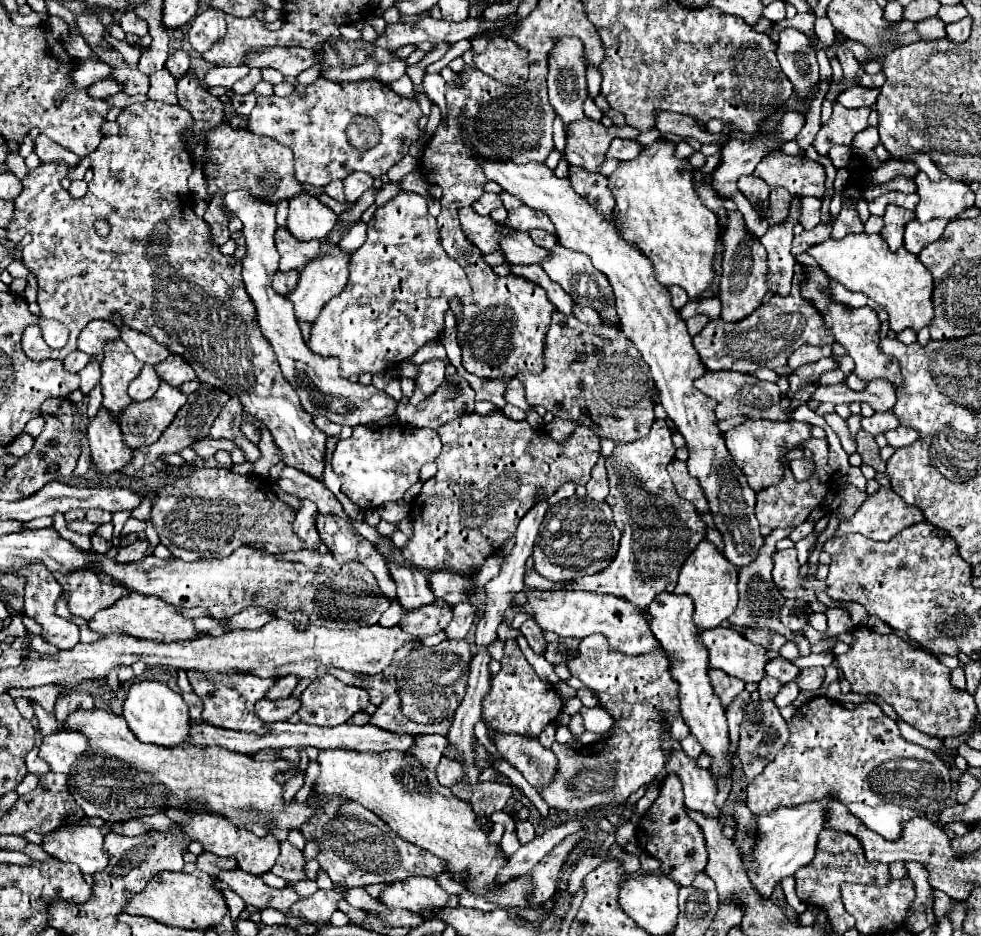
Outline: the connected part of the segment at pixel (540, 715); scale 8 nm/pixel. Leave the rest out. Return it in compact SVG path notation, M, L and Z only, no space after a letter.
M506 640L504 642L504 656L500 660L500 672L496 676L492 676L490 680L490 692L486 694L486 698L482 700L482 720L488 728L488 736L492 740L492 734L522 734L528 738L538 738L540 732L556 720L556 716L562 710L562 700L556 694L552 684L546 684L538 678L538 674L530 668L530 664L526 662L526 658L522 656L518 644L514 640Z

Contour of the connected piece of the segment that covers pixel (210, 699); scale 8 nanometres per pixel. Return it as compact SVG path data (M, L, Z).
M196 669L187 670L187 677L192 684L192 690L202 698L204 710L202 720L210 726L228 728L228 730L240 730L240 732L252 732L258 736L268 734L268 724L262 722L254 714L254 704L266 696L270 686L274 686L276 678L258 678L258 676L206 676L204 672Z

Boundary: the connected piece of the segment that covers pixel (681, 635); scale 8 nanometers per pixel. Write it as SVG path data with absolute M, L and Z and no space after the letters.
M662 592L662 596L658 596L654 604L650 604L650 616L654 616L654 620L650 622L650 628L654 638L666 650L666 656L670 662L670 676L680 686L678 698L680 698L680 710L682 710L684 722L688 724L690 732L698 738L702 748L712 756L714 762L710 772L714 776L722 776L722 772L730 772L730 762L726 760L728 726L726 726L724 708L718 696L714 694L712 682L708 678L708 650L698 640L700 630L694 626L692 614L694 614L694 604L688 596Z

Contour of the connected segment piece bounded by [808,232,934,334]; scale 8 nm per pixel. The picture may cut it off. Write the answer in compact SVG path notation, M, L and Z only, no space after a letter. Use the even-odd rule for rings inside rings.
M862 232L848 234L842 240L826 240L810 248L808 254L820 264L820 268L828 276L844 284L850 292L862 292L870 300L886 306L886 312L890 314L890 330L902 332L910 328L918 334L924 326L932 324L934 320L932 274L918 260L918 256L906 252L904 248L892 252L880 234Z

